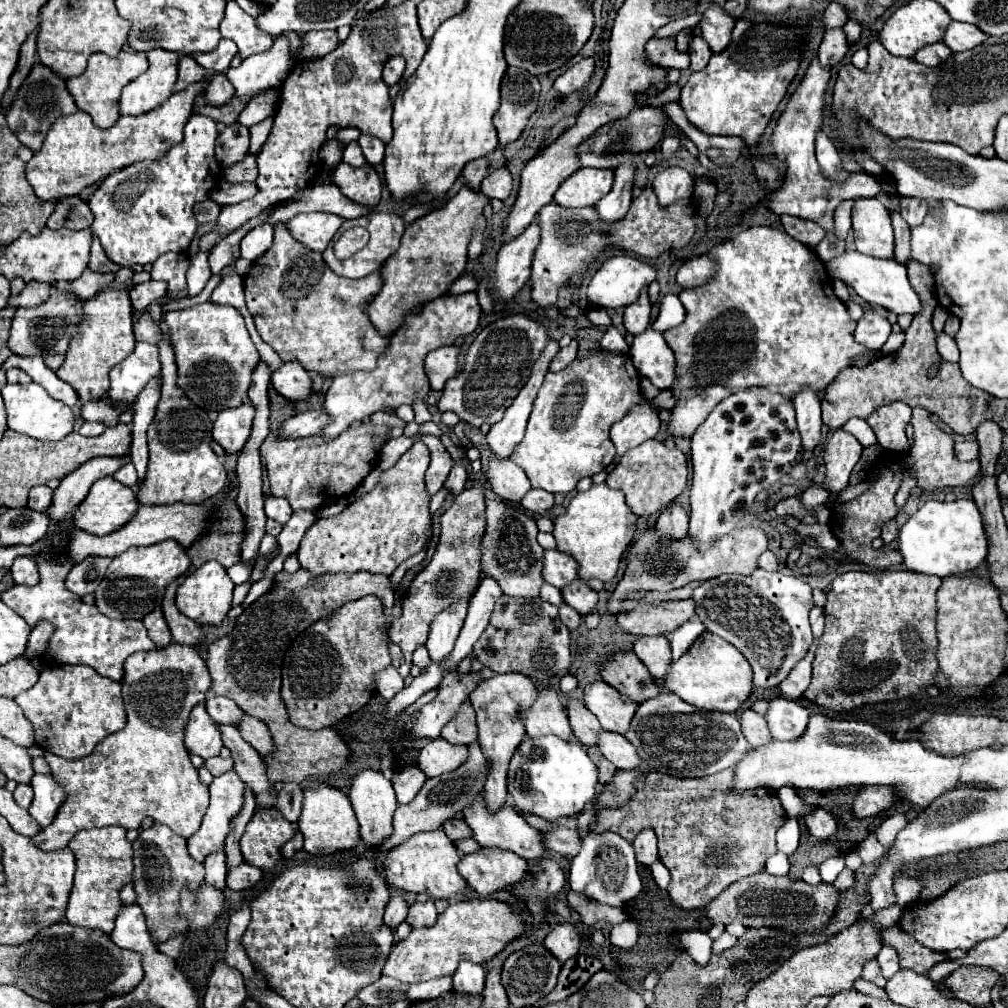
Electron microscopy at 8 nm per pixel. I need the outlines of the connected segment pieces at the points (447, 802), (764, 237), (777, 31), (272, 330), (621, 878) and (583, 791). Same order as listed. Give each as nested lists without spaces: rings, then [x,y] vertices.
[[[472,743],[470,747],[470,755],[466,759],[464,765],[460,765],[456,771],[452,773],[444,773],[432,779],[426,779],[424,787],[420,789],[420,793],[416,795],[416,799],[408,805],[398,805],[396,813],[394,813],[394,835],[388,837],[378,851],[390,851],[394,847],[398,847],[402,841],[410,839],[414,833],[422,833],[422,831],[434,831],[440,829],[444,825],[444,821],[452,819],[456,813],[460,813],[462,809],[466,809],[466,805],[472,805],[472,799],[484,791],[484,781],[486,781],[486,757],[480,749],[478,743]]]
[[[750,227],[740,231],[734,239],[710,249],[710,255],[718,263],[716,279],[698,289],[684,289],[680,293],[686,319],[682,325],[664,333],[668,347],[676,355],[678,373],[678,381],[672,389],[678,405],[672,409],[668,423],[672,435],[692,437],[722,399],[748,387],[766,387],[786,399],[794,399],[802,387],[824,391],[856,357],[874,353],[854,341],[856,321],[850,319],[846,305],[834,297],[832,277],[826,273],[824,263],[808,245],[798,243],[786,231]]]
[[[758,23],[758,25],[752,25],[752,27],[750,27],[750,29],[748,29],[738,41],[732,41],[722,53],[712,55],[710,63],[708,63],[702,71],[690,75],[690,79],[688,79],[688,83],[682,87],[682,95],[680,95],[680,107],[684,109],[688,121],[690,121],[694,127],[698,127],[700,131],[708,133],[708,135],[740,137],[740,139],[744,139],[744,143],[746,143],[748,147],[756,147],[758,141],[760,141],[760,137],[762,137],[762,133],[764,133],[764,129],[766,129],[766,125],[770,123],[774,111],[778,109],[780,101],[784,99],[784,95],[786,95],[790,83],[794,81],[794,77],[796,77],[796,73],[798,73],[798,69],[800,69],[800,61],[802,61],[802,43],[804,43],[804,37],[802,37],[802,29],[800,29],[800,25],[774,25],[774,23]]]
[[[284,223],[274,227],[272,247],[252,263],[250,273],[244,277],[246,305],[256,321],[260,337],[280,355],[282,361],[300,361],[306,371],[316,371],[326,377],[370,371],[376,367],[378,357],[388,347],[388,339],[374,329],[366,315],[366,307],[376,297],[380,287],[380,273],[372,273],[362,279],[344,279],[336,275],[324,263],[322,255],[296,241]]]
[[[588,833],[588,837],[582,839],[582,849],[570,863],[568,881],[576,893],[582,893],[592,901],[610,907],[622,907],[626,901],[634,899],[642,889],[634,847],[632,843],[614,833],[602,833],[602,835]]]
[[[554,735],[532,739],[526,737],[516,749],[508,769],[508,793],[512,807],[526,815],[538,815],[546,821],[572,817],[582,813],[594,799],[598,785],[598,769],[586,755],[582,745],[560,741]]]

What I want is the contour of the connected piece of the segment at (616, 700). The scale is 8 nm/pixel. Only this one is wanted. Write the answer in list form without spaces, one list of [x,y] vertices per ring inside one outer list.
[[[604,681],[592,683],[584,689],[586,707],[598,717],[604,731],[614,731],[624,735],[630,729],[630,721],[636,713],[636,703],[618,693]]]

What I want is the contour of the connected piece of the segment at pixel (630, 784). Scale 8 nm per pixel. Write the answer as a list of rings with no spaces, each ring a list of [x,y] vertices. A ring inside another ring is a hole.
[[[638,769],[638,771],[620,771],[614,775],[614,791],[606,791],[600,795],[600,807],[612,807],[616,809],[618,805],[624,805],[630,795],[634,795],[634,781],[638,775],[646,773],[644,769]]]

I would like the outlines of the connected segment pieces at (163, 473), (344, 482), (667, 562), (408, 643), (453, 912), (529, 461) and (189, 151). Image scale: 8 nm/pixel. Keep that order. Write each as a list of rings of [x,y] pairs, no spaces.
[[[162,335],[158,343],[160,365],[162,365],[162,401],[158,413],[148,429],[150,461],[148,471],[138,487],[138,503],[144,505],[170,505],[170,503],[204,503],[214,497],[226,483],[224,465],[218,461],[210,447],[212,441],[212,421],[206,411],[186,401],[182,389],[178,389],[177,366],[174,349],[170,341]]]
[[[364,421],[356,429],[346,429],[346,433],[340,433],[334,441],[322,441],[322,437],[318,435],[306,439],[282,439],[278,433],[270,433],[260,447],[262,463],[266,465],[270,479],[270,493],[288,499],[294,511],[320,509],[340,499],[336,495],[352,493],[364,481],[364,477],[376,467],[378,453],[380,453],[380,445],[374,441],[374,425],[370,421]]]
[[[742,527],[734,529],[730,535],[724,535],[716,541],[714,547],[706,549],[704,553],[696,549],[690,537],[680,541],[660,541],[654,529],[644,531],[638,541],[630,547],[628,553],[628,567],[620,583],[616,585],[612,597],[608,599],[608,615],[618,615],[622,611],[622,601],[628,599],[630,593],[636,591],[670,591],[676,587],[684,587],[690,581],[706,581],[712,577],[720,577],[722,573],[738,573],[750,575],[758,569],[758,557],[768,549],[768,539],[762,529]]]
[[[474,481],[474,485],[462,491],[454,499],[452,507],[442,515],[442,533],[440,533],[440,543],[436,547],[436,553],[406,591],[406,615],[392,621],[390,639],[404,653],[404,663],[398,669],[402,677],[410,675],[412,653],[418,645],[426,643],[426,637],[430,633],[430,623],[440,613],[440,609],[450,607],[454,601],[468,601],[474,589],[478,587],[480,571],[482,571],[480,569],[480,561],[482,561],[480,543],[484,537],[484,531],[486,531],[484,487],[482,483]]]
[[[470,899],[452,903],[436,921],[426,929],[412,929],[410,937],[396,943],[388,955],[382,975],[400,979],[404,983],[430,981],[434,977],[454,975],[460,961],[486,963],[506,949],[510,941],[524,931],[524,919],[508,903],[494,899]]]
[[[594,351],[594,353],[592,353],[590,357],[586,357],[586,359],[576,359],[574,363],[570,363],[570,365],[568,365],[566,369],[562,369],[560,373],[548,371],[546,377],[544,377],[544,385],[540,387],[538,397],[536,397],[536,401],[534,401],[534,409],[532,409],[532,413],[530,413],[528,427],[526,427],[526,437],[524,437],[524,441],[518,445],[518,449],[514,451],[512,461],[514,461],[518,467],[524,469],[524,473],[526,473],[526,477],[530,479],[532,487],[544,489],[544,491],[548,491],[548,493],[570,493],[570,491],[576,489],[576,485],[578,485],[578,481],[580,481],[582,477],[592,477],[592,475],[604,471],[604,469],[612,463],[612,459],[614,459],[616,453],[614,453],[614,443],[610,441],[610,427],[612,427],[632,405],[640,403],[640,401],[642,401],[642,395],[640,395],[640,373],[634,369],[634,365],[632,365],[632,361],[630,361],[628,355],[616,355],[616,353],[610,353],[610,351]]]
[[[192,115],[186,123],[184,141],[174,145],[162,161],[138,161],[118,173],[108,175],[98,189],[88,199],[88,205],[94,213],[92,231],[102,241],[102,249],[106,255],[118,263],[120,267],[146,265],[154,263],[156,257],[172,251],[187,251],[196,234],[196,219],[192,213],[192,205],[198,201],[206,201],[208,193],[217,184],[217,176],[210,169],[216,169],[215,145],[218,137],[217,123],[204,115]]]

